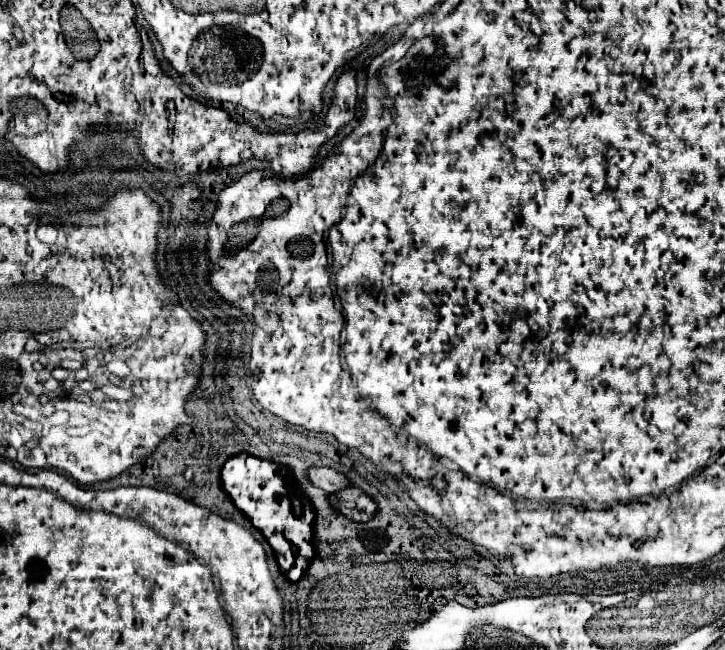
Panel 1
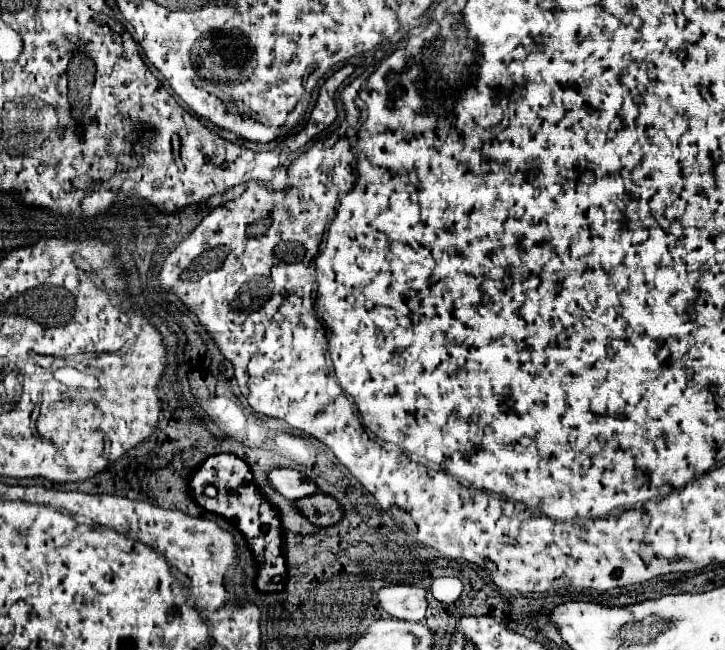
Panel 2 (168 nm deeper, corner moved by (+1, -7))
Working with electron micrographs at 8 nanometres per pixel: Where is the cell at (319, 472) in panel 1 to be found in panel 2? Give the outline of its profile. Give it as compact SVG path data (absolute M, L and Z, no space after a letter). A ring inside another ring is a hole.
M272 468L266 478L270 480L270 488L274 488L278 494L282 494L288 500L300 500L304 496L312 496L318 492L316 484L310 482L308 478L304 478L300 472L296 470L288 470L288 468Z

